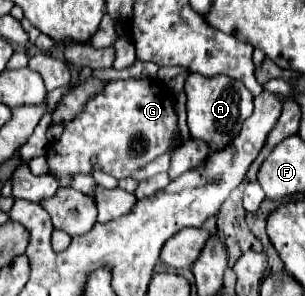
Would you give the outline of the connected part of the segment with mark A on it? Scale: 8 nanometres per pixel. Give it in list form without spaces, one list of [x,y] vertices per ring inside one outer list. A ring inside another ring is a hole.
[[[189,74],[185,80],[185,94],[187,94],[187,126],[193,138],[201,138],[209,144],[211,150],[217,150],[231,142],[245,118],[253,112],[253,96],[241,84],[241,80],[229,78],[225,74],[205,78],[201,74]]]

